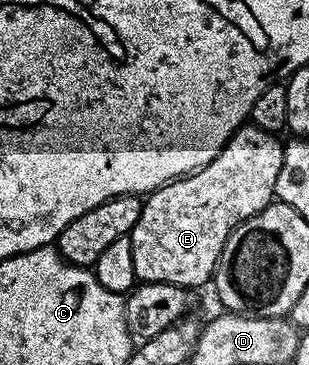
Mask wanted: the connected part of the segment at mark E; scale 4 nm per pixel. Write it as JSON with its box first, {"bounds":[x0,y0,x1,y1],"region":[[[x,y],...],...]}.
{"bounds":[130,125,284,289],"region":[[[251,125],[241,126],[205,167],[185,175],[183,179],[164,184],[143,200],[144,208],[138,217],[138,225],[134,225],[130,236],[134,249],[134,273],[140,283],[173,283],[195,289],[215,276],[216,262],[220,260],[230,233],[242,221],[254,217],[273,202],[278,169],[282,169],[284,160],[284,143],[276,139],[279,138],[271,131]]]}

